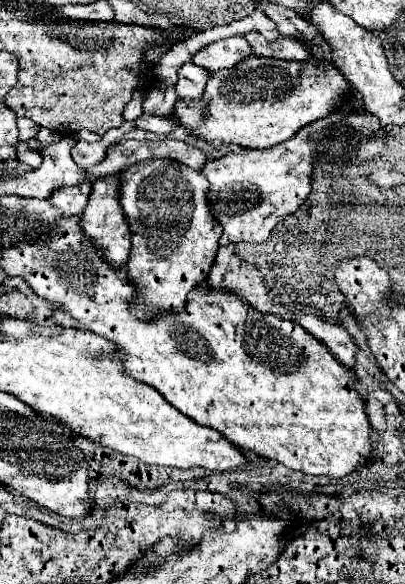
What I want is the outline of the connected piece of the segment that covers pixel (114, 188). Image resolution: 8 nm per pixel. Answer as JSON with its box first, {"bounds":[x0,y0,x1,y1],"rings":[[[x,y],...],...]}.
{"bounds":[82,173,132,265],"rings":[[[114,173],[112,177],[100,177],[94,181],[92,185],[92,193],[88,197],[88,205],[84,209],[82,215],[82,229],[84,233],[94,241],[94,245],[98,245],[106,257],[106,261],[110,261],[112,265],[124,265],[128,261],[128,253],[132,247],[132,235],[130,235],[130,227],[126,223],[126,215],[120,203],[120,173]]]}

